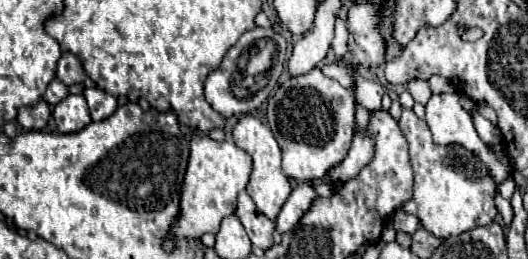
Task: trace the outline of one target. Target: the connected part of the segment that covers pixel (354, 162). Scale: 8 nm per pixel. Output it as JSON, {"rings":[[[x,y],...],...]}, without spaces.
{"rings":[[[358,107],[358,113],[356,113],[356,135],[354,135],[350,153],[348,153],[348,157],[340,165],[336,165],[330,171],[332,183],[336,183],[336,181],[340,181],[340,183],[348,181],[364,165],[370,163],[370,157],[372,157],[372,151],[374,151],[374,143],[372,143],[372,137],[368,137],[368,133],[366,133],[368,117],[370,117],[370,111]]]}

